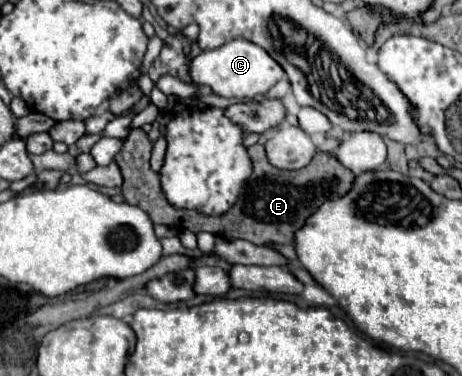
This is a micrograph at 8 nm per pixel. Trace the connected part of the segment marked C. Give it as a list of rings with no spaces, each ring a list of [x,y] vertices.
[[[236,39],[228,45],[222,45],[220,49],[200,53],[190,63],[190,75],[192,83],[208,85],[212,87],[212,93],[220,97],[256,97],[286,77],[278,61],[274,61],[260,45],[244,39]]]

